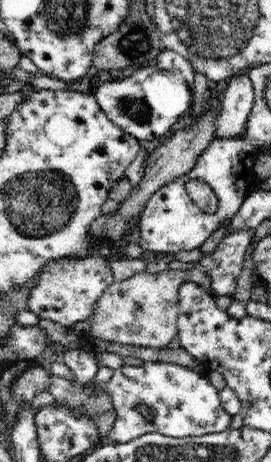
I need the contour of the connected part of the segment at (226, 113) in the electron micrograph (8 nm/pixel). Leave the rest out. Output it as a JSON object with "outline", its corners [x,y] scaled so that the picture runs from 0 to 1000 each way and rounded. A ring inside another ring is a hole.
{"outline":[[[911,154],[856,167],[815,216],[786,294],[797,301],[867,301],[904,281],[915,249],[937,225],[937,193]]]}

